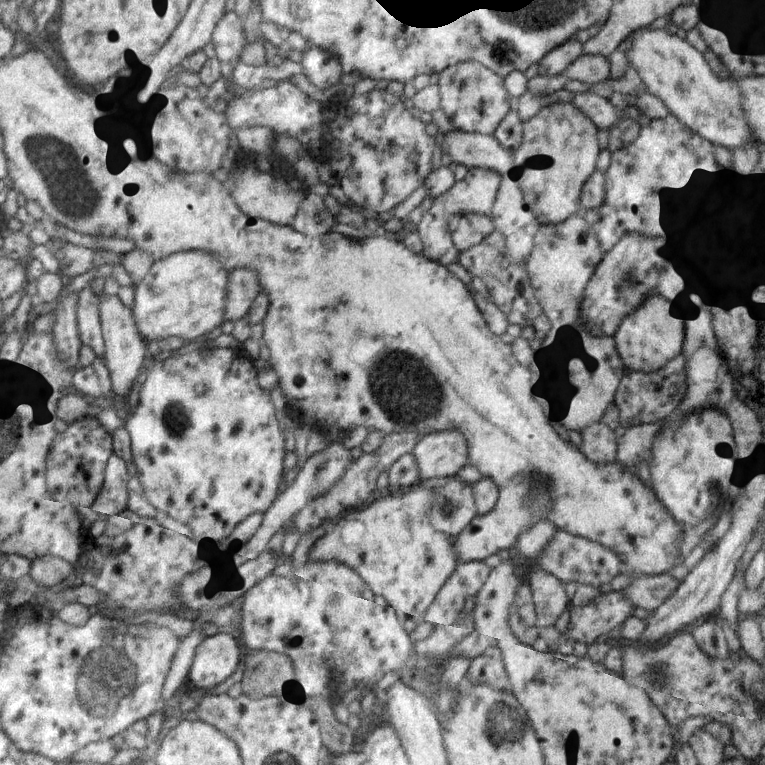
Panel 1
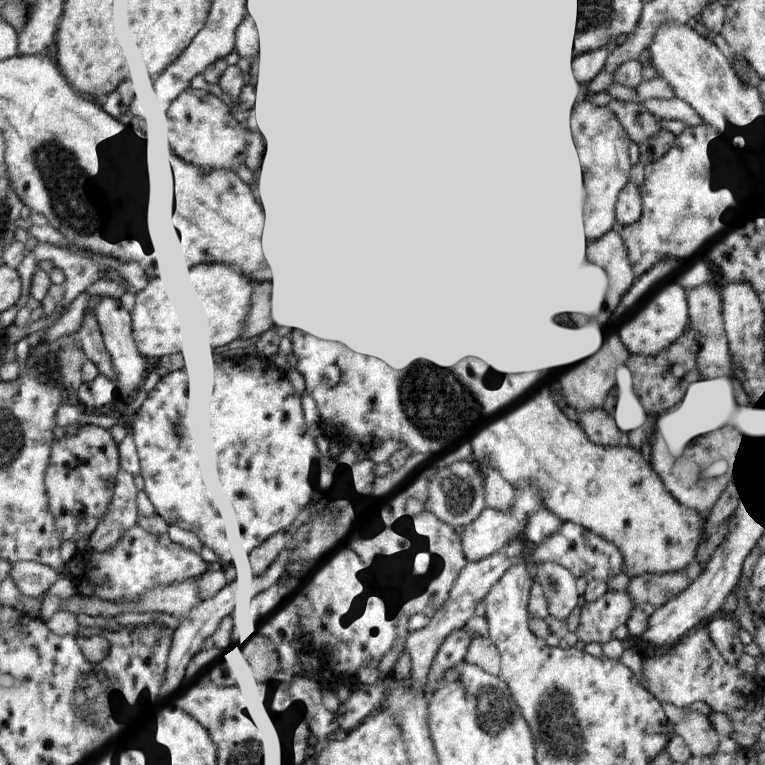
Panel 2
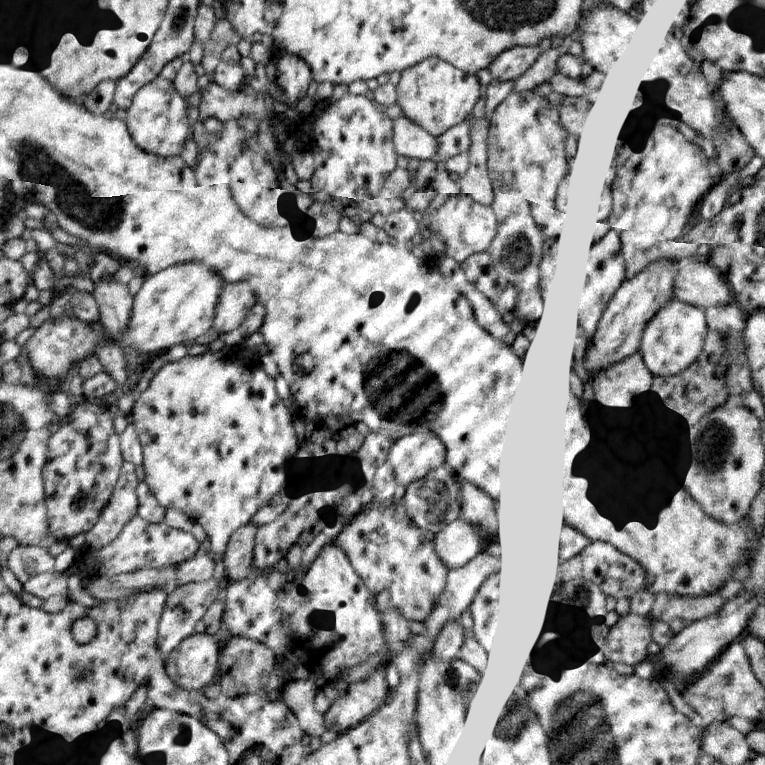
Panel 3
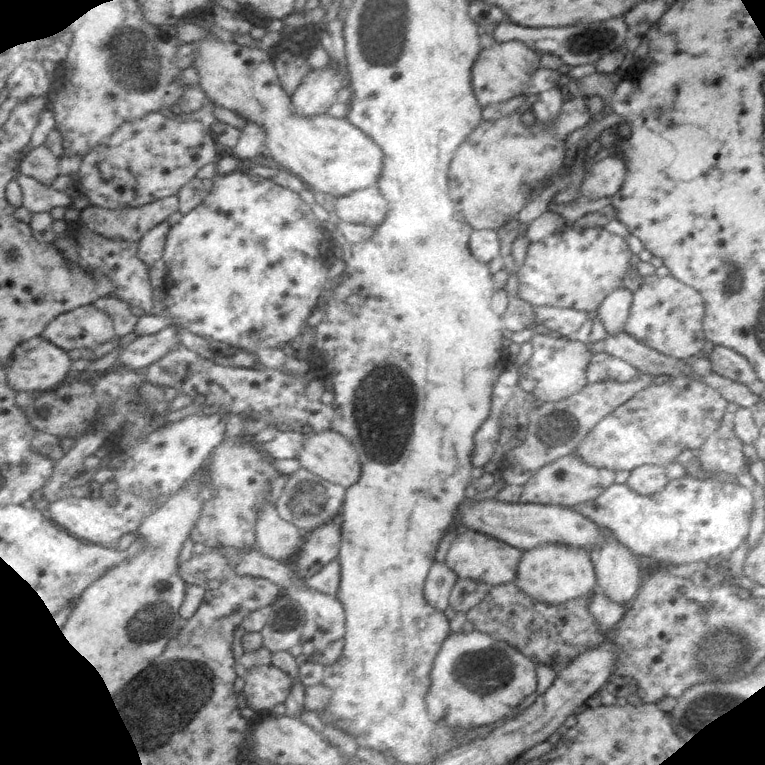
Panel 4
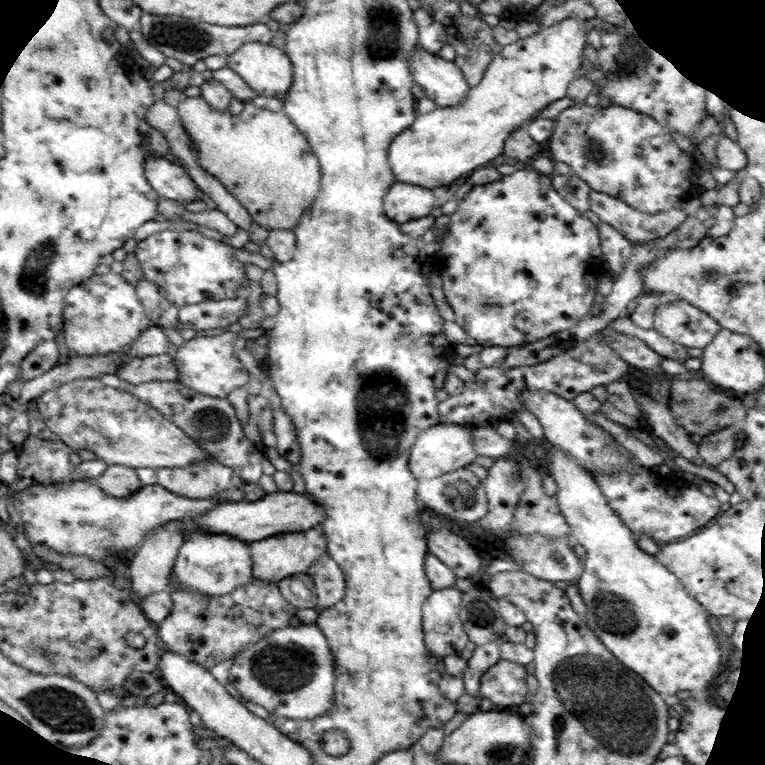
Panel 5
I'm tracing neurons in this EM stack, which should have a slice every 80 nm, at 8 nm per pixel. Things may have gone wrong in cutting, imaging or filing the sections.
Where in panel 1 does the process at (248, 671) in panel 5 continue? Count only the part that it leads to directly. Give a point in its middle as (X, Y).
(689, 460)

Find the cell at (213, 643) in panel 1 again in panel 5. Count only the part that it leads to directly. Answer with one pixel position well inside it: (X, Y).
(731, 360)

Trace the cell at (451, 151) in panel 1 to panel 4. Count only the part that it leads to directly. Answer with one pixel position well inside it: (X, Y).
(614, 310)

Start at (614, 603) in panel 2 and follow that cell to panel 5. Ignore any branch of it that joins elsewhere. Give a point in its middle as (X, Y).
(504, 684)

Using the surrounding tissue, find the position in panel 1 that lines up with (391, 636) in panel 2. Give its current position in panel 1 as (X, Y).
(397, 647)

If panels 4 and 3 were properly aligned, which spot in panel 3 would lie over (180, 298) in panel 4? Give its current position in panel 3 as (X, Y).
(208, 511)

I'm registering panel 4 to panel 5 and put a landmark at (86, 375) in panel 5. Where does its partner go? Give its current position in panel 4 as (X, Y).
(678, 375)

